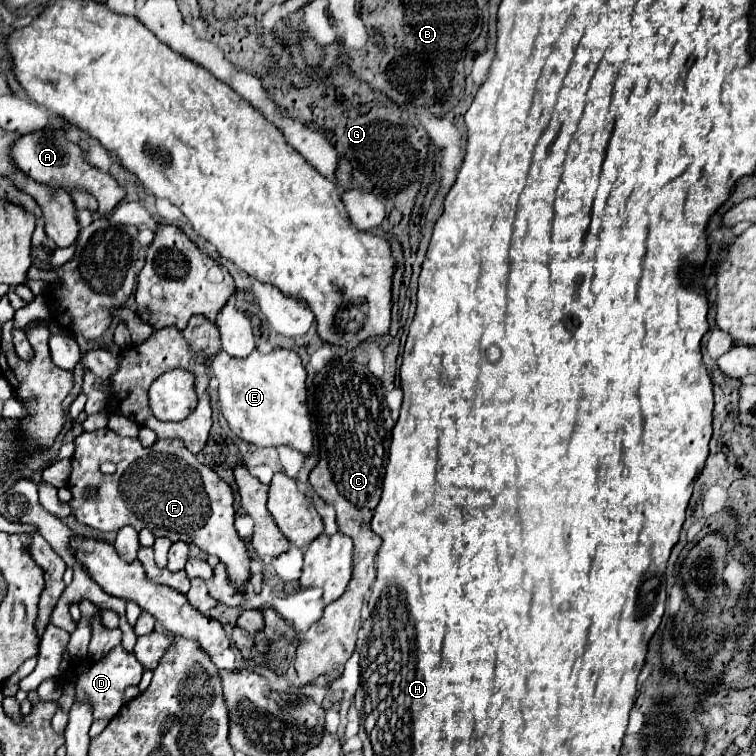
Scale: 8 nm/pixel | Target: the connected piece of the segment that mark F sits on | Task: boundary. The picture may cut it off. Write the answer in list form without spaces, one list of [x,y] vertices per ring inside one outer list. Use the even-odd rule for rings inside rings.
[[[106,427],[82,433],[74,443],[76,451],[68,489],[72,491],[72,517],[78,523],[100,531],[118,531],[124,525],[130,525],[136,531],[148,527],[156,537],[194,543],[202,551],[216,555],[226,563],[230,581],[240,589],[246,589],[246,581],[250,577],[250,555],[246,543],[234,529],[232,487],[222,481],[214,469],[200,463],[186,449],[182,439],[158,439],[152,447],[144,447],[138,437],[120,437]],[[104,461],[116,463],[118,469],[114,475],[104,475],[100,471],[100,463]],[[90,485],[98,487],[98,495],[88,503],[82,493]]]

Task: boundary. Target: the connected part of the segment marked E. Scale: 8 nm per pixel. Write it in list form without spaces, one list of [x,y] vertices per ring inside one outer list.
[[[220,349],[214,357],[206,359],[206,367],[210,375],[218,379],[220,411],[234,435],[260,447],[292,445],[300,453],[312,451],[312,429],[304,385],[306,369],[298,353],[274,349],[264,355],[254,349],[246,359],[236,359]]]

